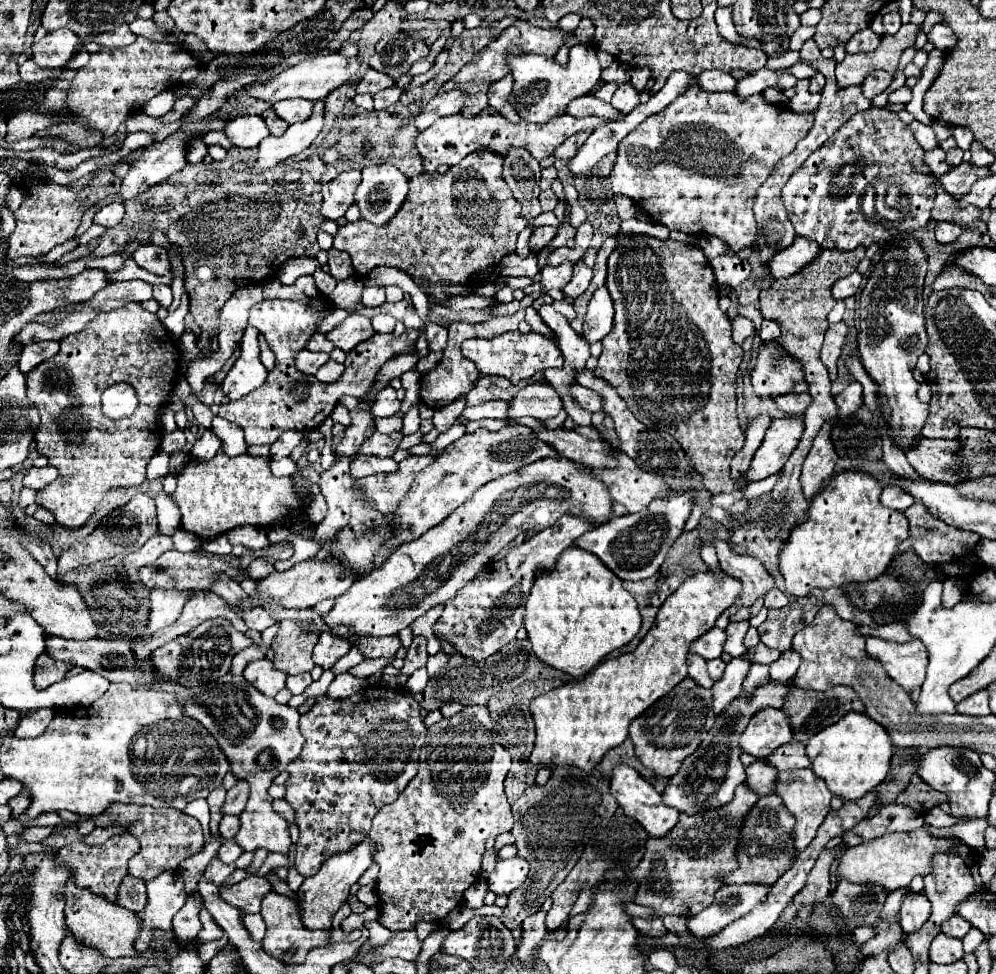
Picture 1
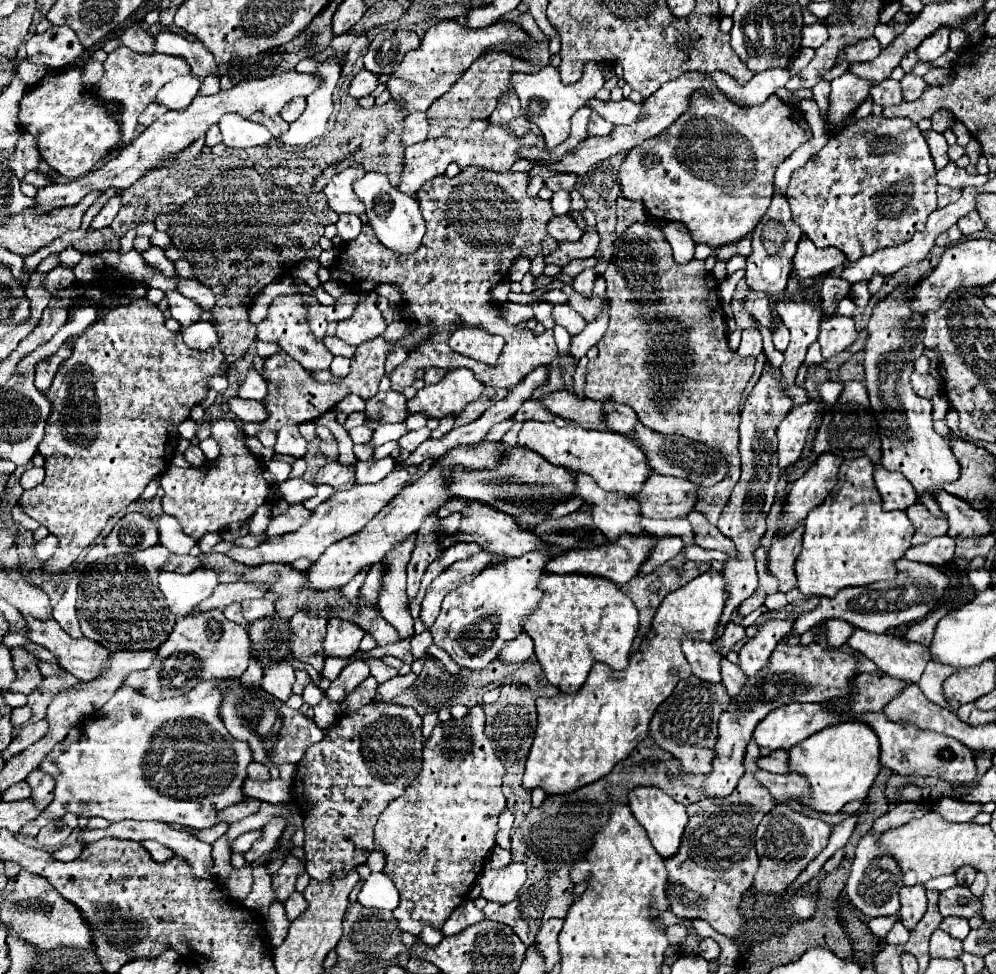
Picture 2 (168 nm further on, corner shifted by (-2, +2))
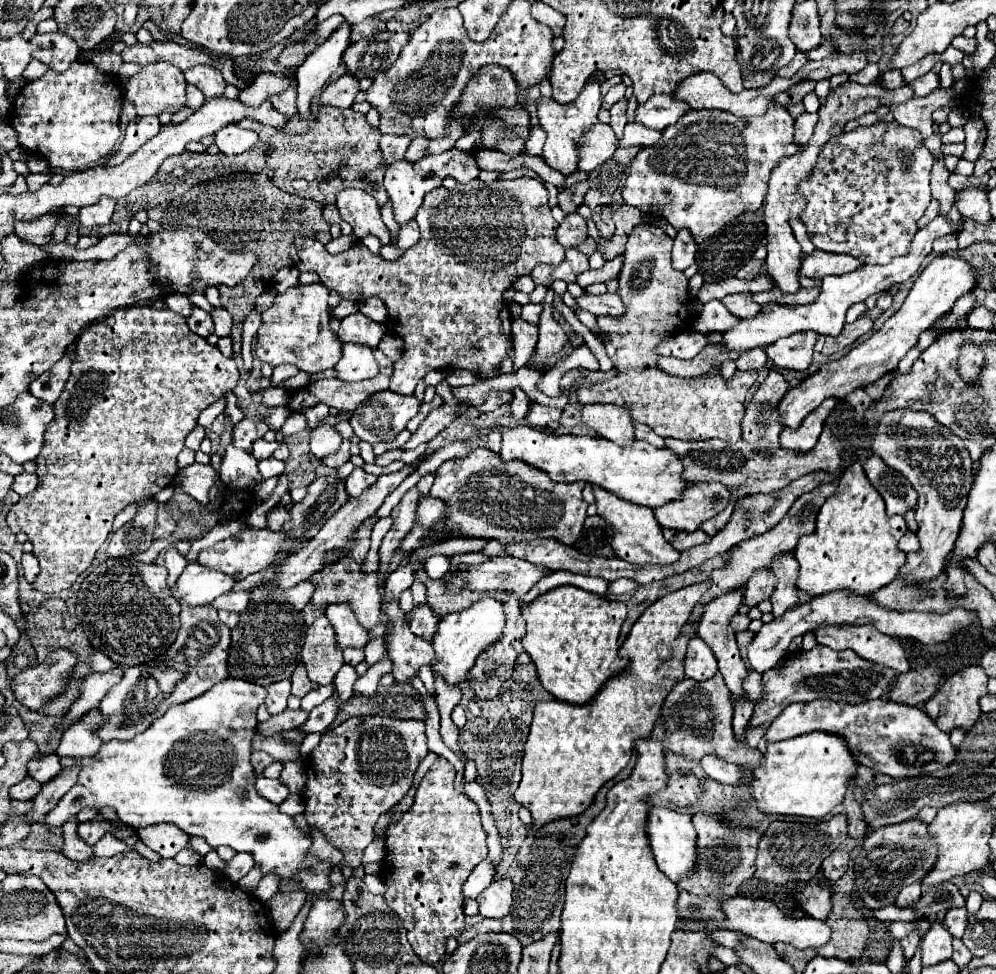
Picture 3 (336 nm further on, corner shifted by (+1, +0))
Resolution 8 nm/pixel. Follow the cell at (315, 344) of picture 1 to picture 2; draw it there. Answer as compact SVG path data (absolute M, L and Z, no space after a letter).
M326 336L326 338L324 338L324 346L326 346L334 356L352 358L354 352L356 352L356 346L348 346L346 342L342 342L342 340L336 338L336 336Z

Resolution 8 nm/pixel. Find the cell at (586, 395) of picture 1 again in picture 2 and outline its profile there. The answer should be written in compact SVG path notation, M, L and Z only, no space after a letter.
M604 400L602 402L602 414L604 414L604 422L610 430L620 432L620 434L628 434L634 424L636 424L636 412L630 406L618 404L614 400Z

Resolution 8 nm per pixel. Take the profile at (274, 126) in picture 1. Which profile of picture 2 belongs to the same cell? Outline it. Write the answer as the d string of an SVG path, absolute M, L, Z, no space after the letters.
M256 112L256 114L250 116L250 120L264 124L272 132L272 136L280 136L288 130L288 122L284 122L280 116L268 116L264 112Z

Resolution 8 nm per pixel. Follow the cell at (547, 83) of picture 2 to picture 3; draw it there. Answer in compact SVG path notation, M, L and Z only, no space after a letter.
M589 82L581 90L581 94L569 104L561 106L561 104L555 104L555 100L551 100L551 98L541 98L537 102L539 124L547 134L545 148L543 148L543 160L551 168L559 170L565 176L569 176L569 174L573 174L577 170L577 164L579 164L579 140L597 122L599 108L601 108L601 90L599 90L597 82Z

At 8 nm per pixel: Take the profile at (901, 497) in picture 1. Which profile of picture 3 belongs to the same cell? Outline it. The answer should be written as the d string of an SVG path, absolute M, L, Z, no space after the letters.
M871 454L865 460L863 470L869 482L873 484L873 488L883 496L889 516L905 514L915 508L917 492L911 488L909 480L903 474L889 468L881 456Z

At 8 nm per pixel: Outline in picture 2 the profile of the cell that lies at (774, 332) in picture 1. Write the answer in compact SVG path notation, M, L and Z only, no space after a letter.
M780 324L780 326L772 332L772 340L774 340L774 346L776 346L780 352L784 352L784 348L786 348L786 344L788 344L788 328L786 328L784 324Z

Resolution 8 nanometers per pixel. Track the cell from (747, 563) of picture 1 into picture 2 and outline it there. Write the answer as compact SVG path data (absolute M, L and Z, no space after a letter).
M690 512L688 520L692 524L692 530L696 534L696 544L708 550L736 550L734 542L730 538L726 538L714 524L708 524L706 516L702 512Z

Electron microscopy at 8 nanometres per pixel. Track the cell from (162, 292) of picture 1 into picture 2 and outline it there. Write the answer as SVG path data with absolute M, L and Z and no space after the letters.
M168 290L164 294L164 298L168 300L168 314L178 320L182 326L190 326L200 318L200 306L194 304L192 300L184 298L178 290Z

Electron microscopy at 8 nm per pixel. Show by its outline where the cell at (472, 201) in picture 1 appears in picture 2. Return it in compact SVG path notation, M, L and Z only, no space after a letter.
M468 166L456 178L438 176L428 180L418 190L416 196L420 212L426 220L426 234L416 252L396 254L394 250L386 248L374 236L370 224L362 226L358 238L342 244L338 260L332 266L332 278L344 282L351 292L363 293L367 288L365 282L369 282L368 289L382 282L392 282L402 288L402 310L410 312L410 316L418 322L434 320L436 324L450 324L450 320L462 320L506 336L506 344L497 364L490 366L450 350L448 334L438 332L438 336L430 336L426 344L420 344L414 348L414 352L408 352L406 362L390 374L394 390L402 392L416 378L416 370L430 366L444 370L464 366L470 368L486 386L512 388L538 366L550 364L558 358L552 330L544 330L540 336L532 330L516 332L512 326L500 320L498 304L490 300L490 290L498 282L506 280L514 258L534 258L538 252L550 254L558 246L558 242L546 232L546 222L554 216L550 202L530 198L526 194L526 186L528 174L524 172L490 172L480 166Z

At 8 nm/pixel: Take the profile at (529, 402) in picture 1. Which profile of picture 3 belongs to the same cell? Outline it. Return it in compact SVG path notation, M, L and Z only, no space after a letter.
M589 404L583 406L581 416L589 428L619 446L629 446L631 442L635 442L633 418L631 410L627 408L615 404Z

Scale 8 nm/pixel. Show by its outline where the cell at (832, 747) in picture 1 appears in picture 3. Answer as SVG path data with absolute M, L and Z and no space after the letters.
M805 734L783 742L769 742L767 752L763 754L763 762L753 770L753 798L757 800L757 808L763 814L783 814L783 816L809 816L823 818L831 812L835 804L843 802L847 792L847 782L857 774L857 762L851 758L847 744L839 736L833 734Z

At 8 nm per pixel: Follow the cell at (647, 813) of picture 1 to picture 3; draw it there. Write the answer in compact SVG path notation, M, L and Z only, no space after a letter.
M651 808L649 812L649 820L647 820L647 832L649 832L649 844L653 848L655 860L659 870L671 878L675 884L683 878L687 878L689 874L695 872L695 864L697 864L697 832L693 828L691 816L681 814L681 812L673 812L669 808Z

